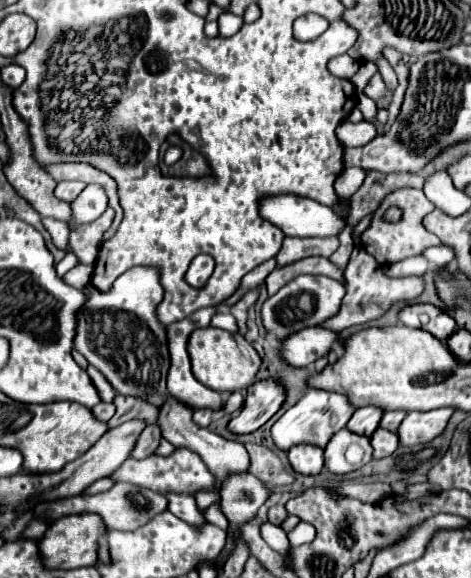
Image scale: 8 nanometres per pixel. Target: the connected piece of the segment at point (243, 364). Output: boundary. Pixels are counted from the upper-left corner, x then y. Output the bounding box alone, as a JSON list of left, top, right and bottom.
[187,325,261,393]

